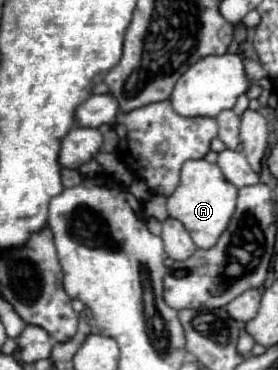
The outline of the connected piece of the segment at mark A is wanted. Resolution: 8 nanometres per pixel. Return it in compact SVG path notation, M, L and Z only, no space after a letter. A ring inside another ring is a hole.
M206 159L186 161L182 167L182 181L176 187L176 191L168 197L166 207L168 207L168 215L172 219L178 219L186 227L186 231L190 233L198 249L210 249L214 247L214 243L228 227L234 215L236 195L238 195L238 189L224 179L218 165L208 163Z

